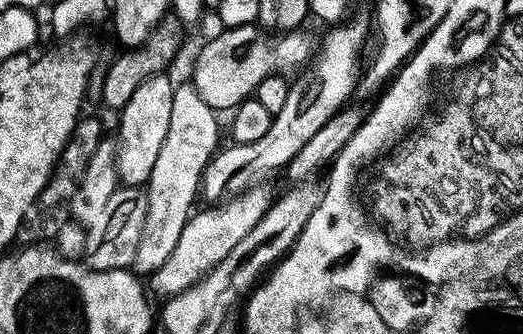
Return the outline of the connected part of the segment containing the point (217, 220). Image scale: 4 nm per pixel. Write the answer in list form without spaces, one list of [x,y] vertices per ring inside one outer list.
[[[266,182],[248,190],[241,196],[232,197],[223,203],[208,207],[192,215],[183,230],[181,240],[169,262],[149,280],[150,291],[155,295],[174,298],[186,293],[201,282],[235,250],[264,216],[270,212],[277,199],[273,184]]]

